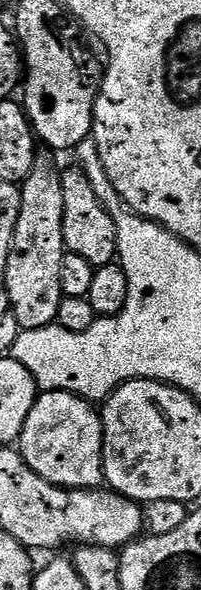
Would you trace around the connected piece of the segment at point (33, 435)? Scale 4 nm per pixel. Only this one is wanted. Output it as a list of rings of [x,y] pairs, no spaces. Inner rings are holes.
[[[43,392],[36,395],[33,410],[29,410],[29,418],[25,418],[25,426],[17,441],[17,450],[24,462],[41,478],[53,482],[62,488],[98,489],[103,479],[103,421],[96,405],[74,396],[72,392]]]

